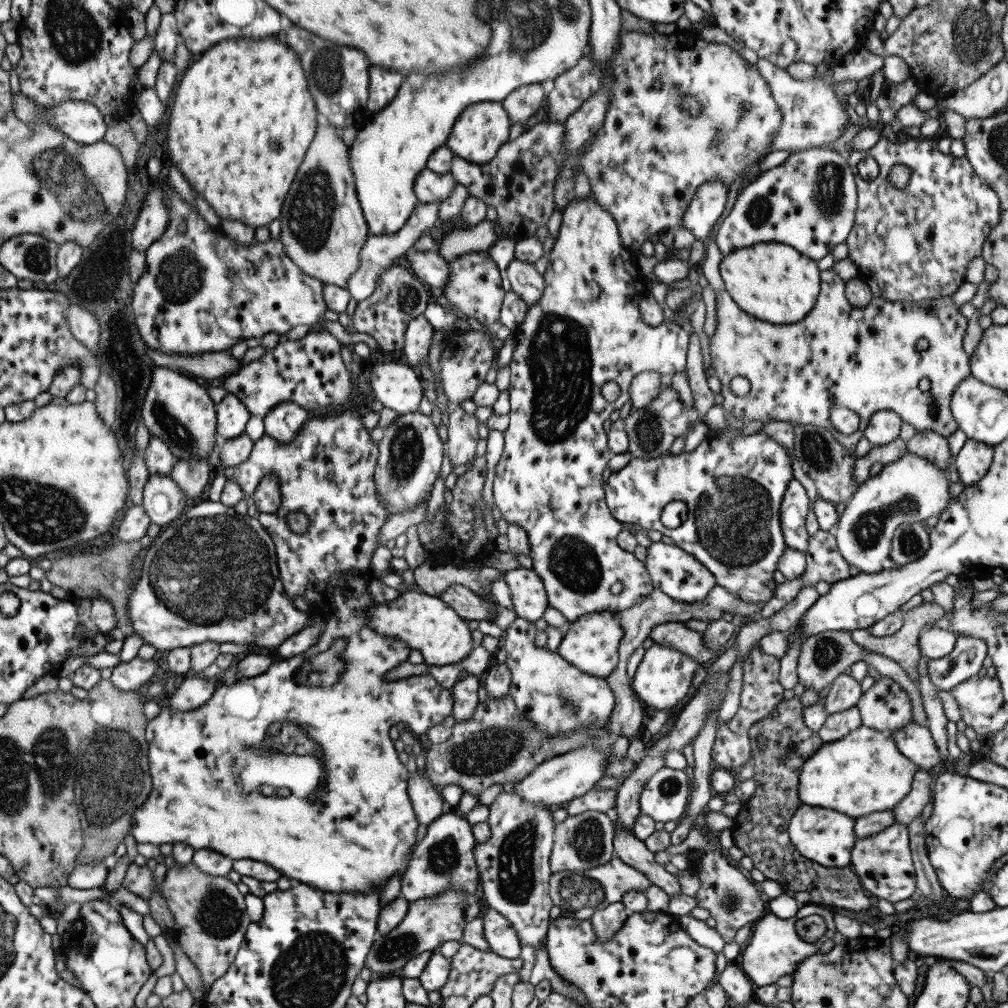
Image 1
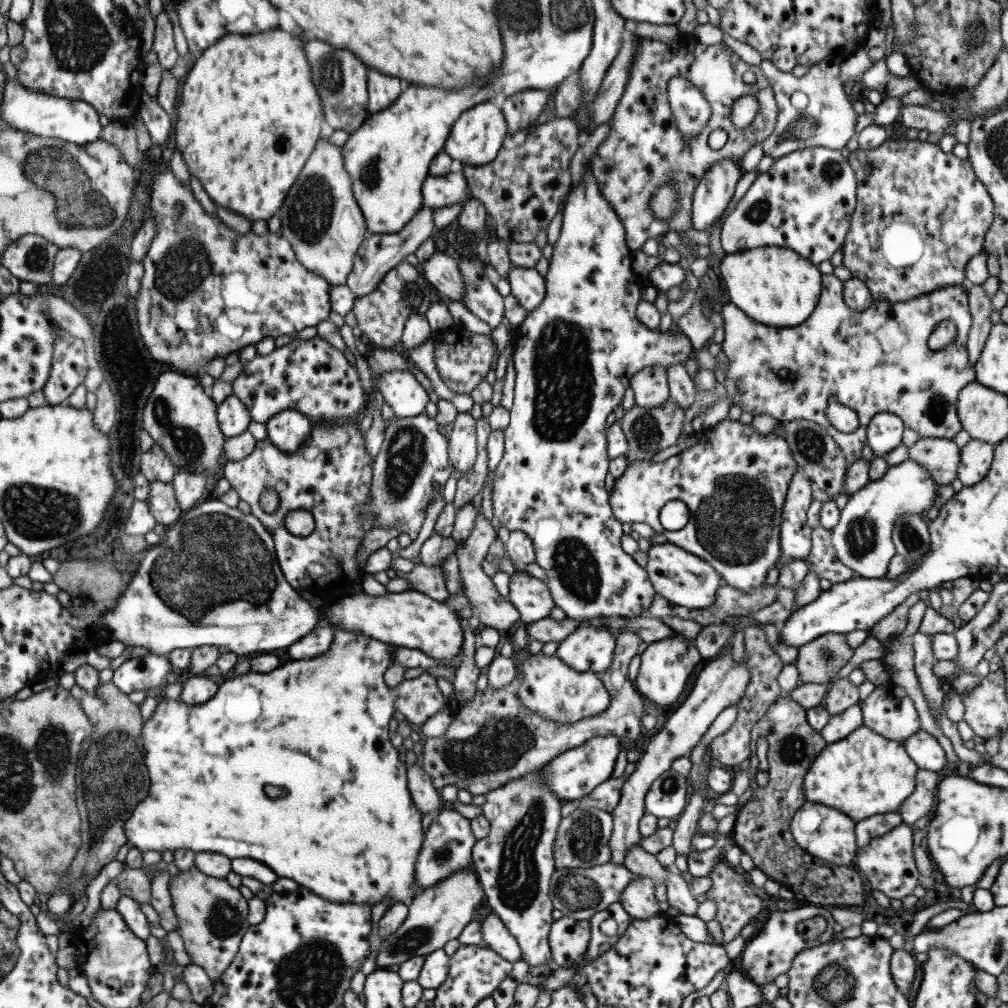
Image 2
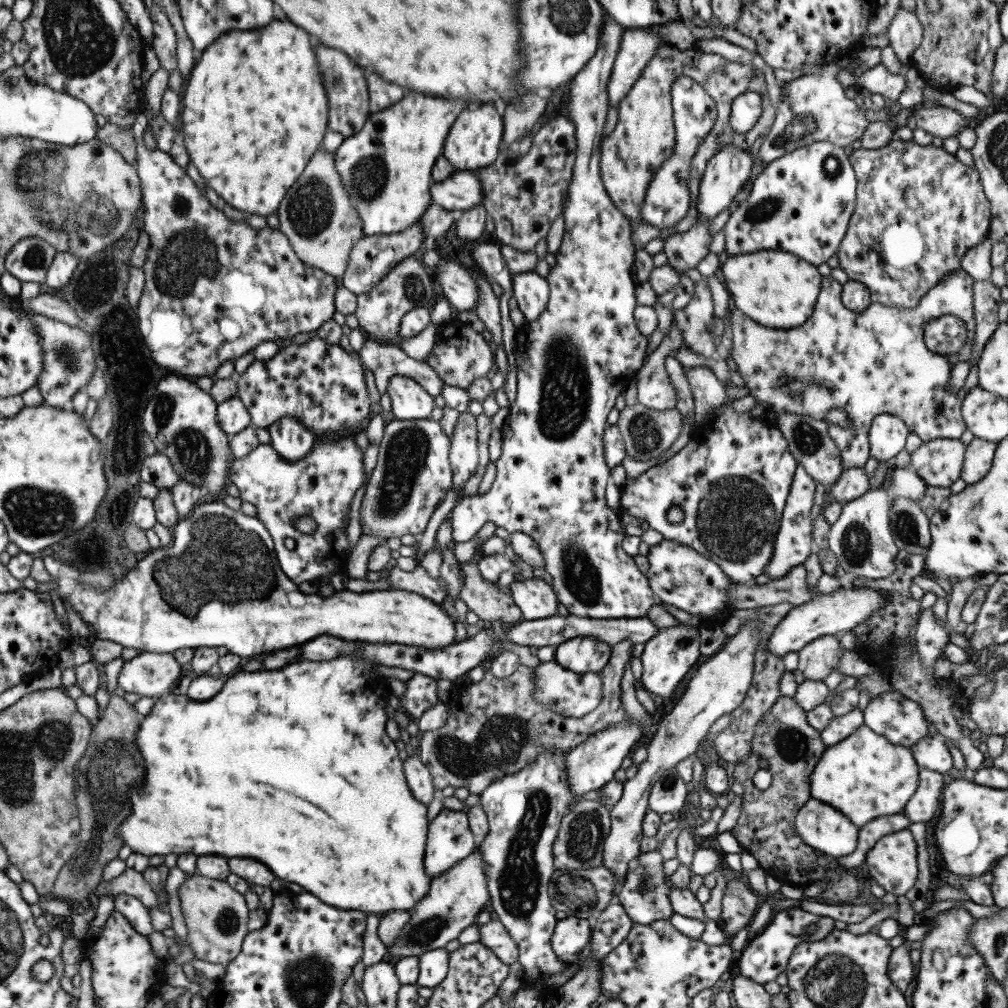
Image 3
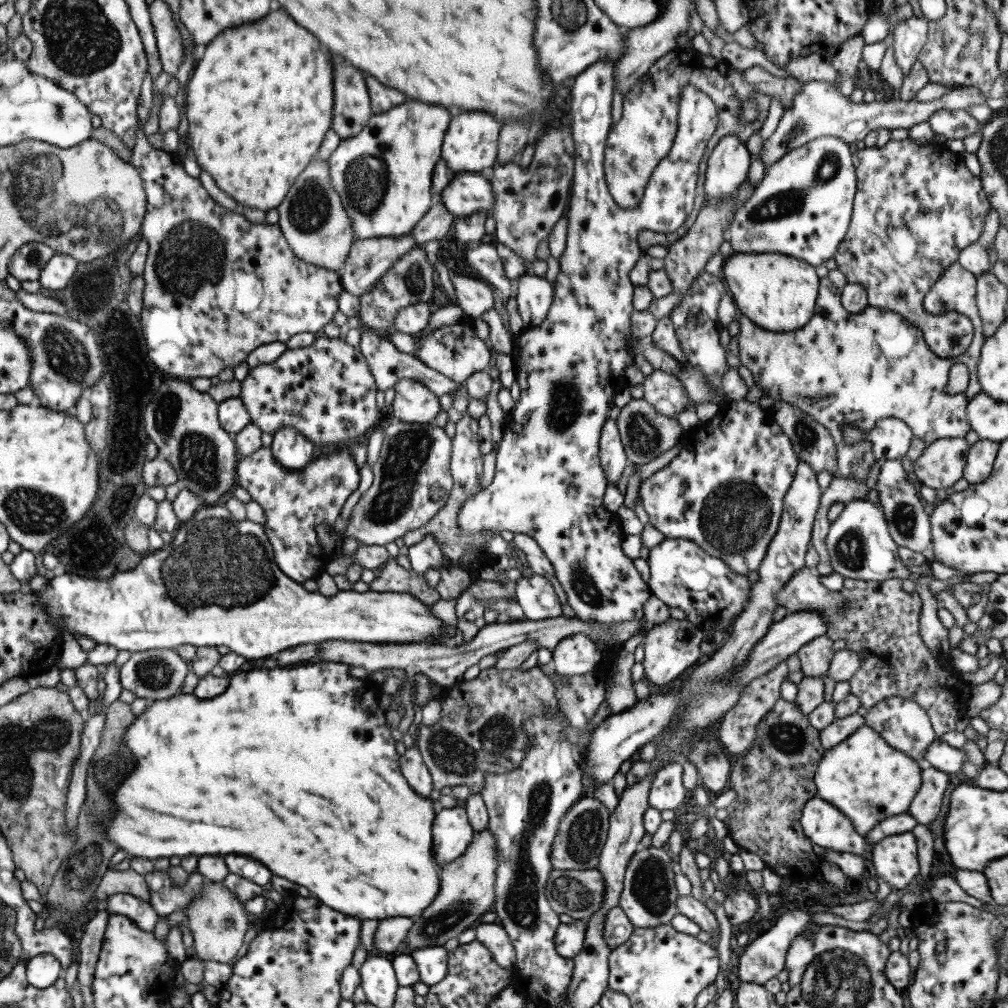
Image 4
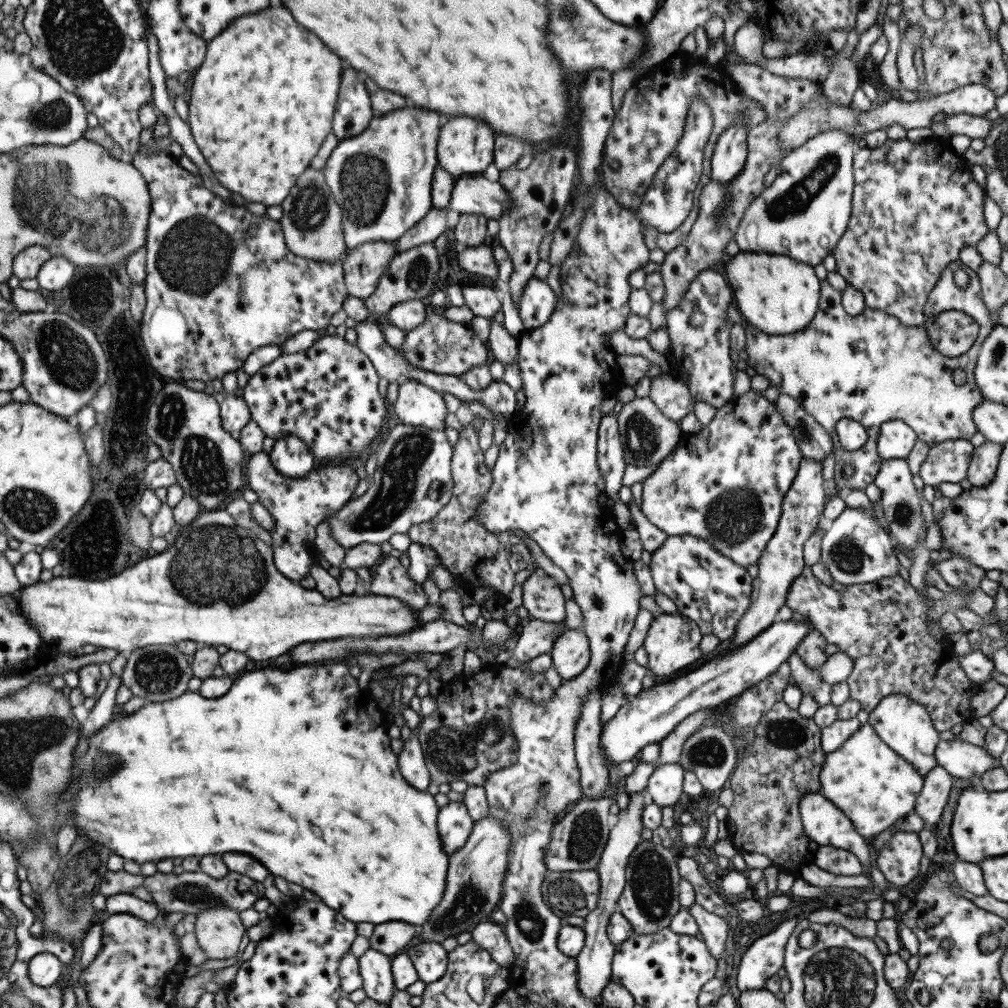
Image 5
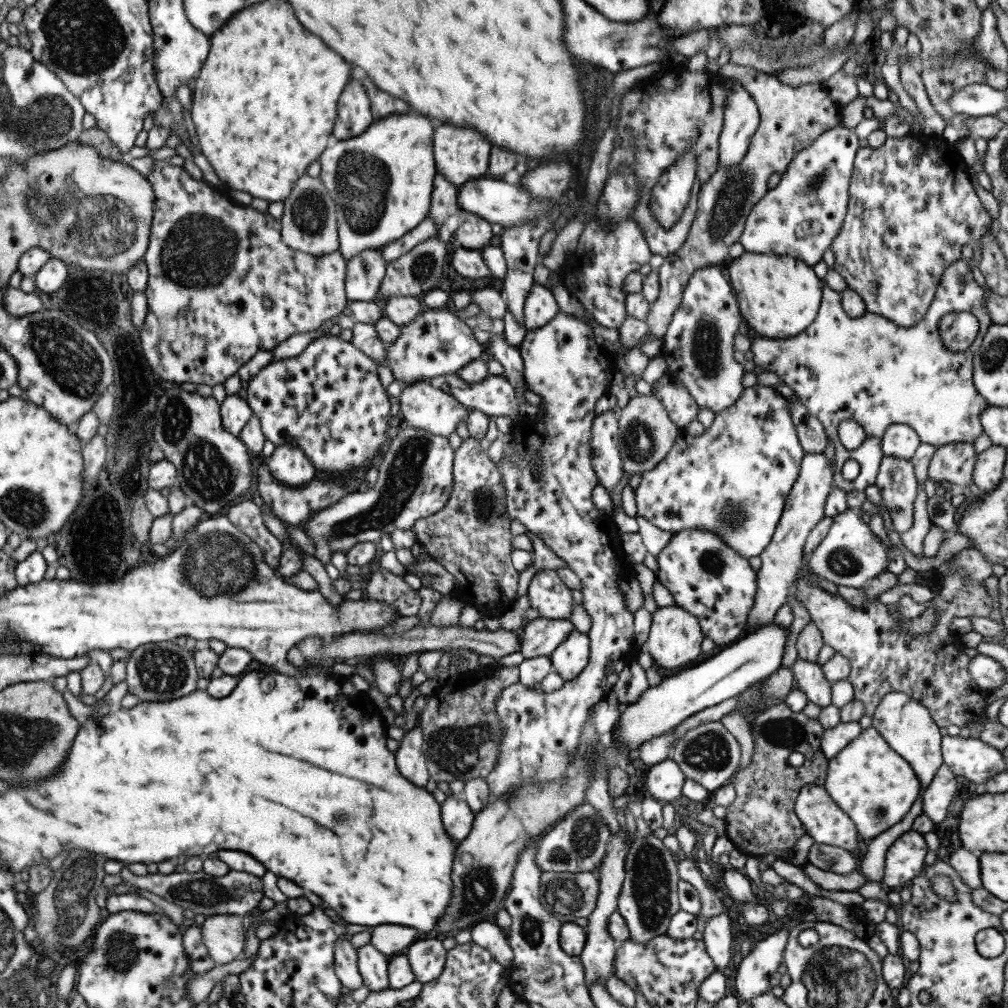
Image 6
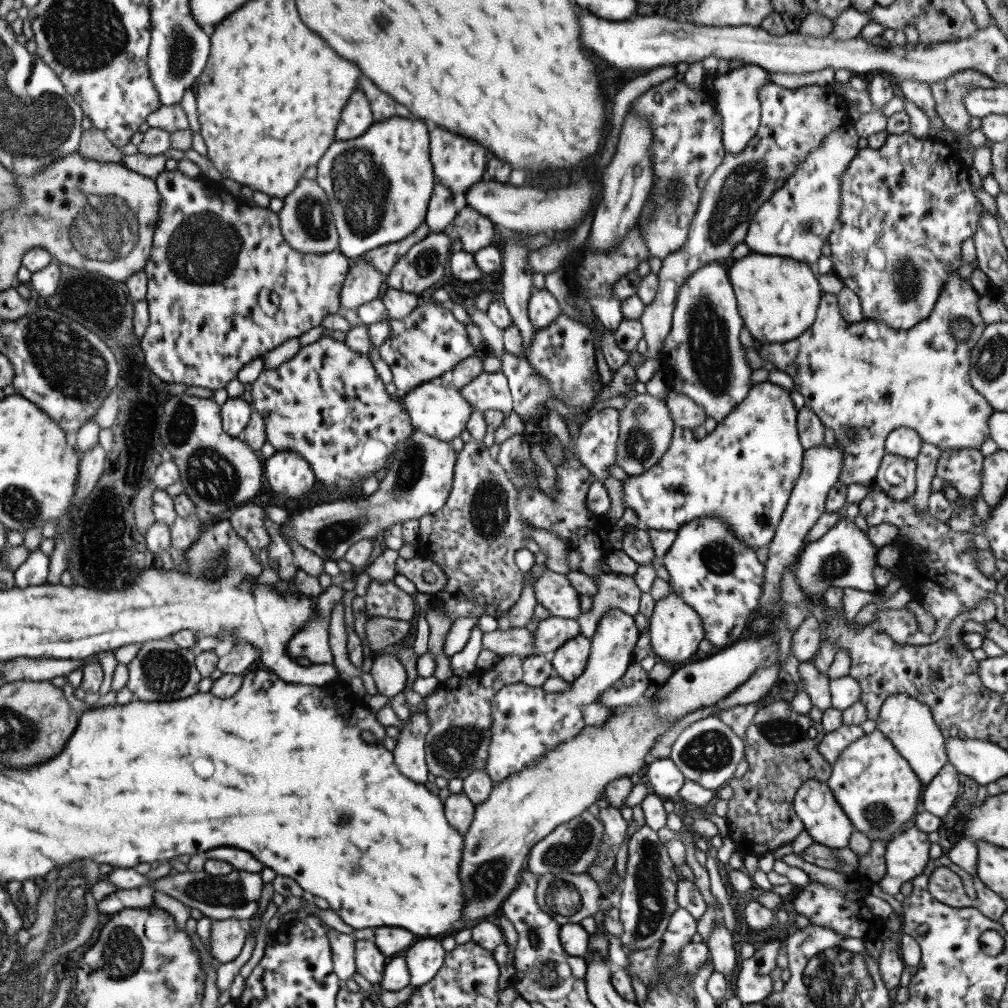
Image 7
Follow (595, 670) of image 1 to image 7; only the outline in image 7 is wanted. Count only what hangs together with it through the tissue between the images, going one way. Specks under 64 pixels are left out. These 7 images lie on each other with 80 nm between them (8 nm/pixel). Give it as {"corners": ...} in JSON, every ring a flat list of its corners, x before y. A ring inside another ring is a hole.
{"corners":[[580,634,569,638,549,655,551,667,555,675,566,683,573,683,585,669,590,643]]}

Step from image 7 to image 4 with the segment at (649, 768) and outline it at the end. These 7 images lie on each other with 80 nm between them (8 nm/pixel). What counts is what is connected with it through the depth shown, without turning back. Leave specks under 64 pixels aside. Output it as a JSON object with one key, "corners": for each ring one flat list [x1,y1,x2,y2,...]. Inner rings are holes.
{"corners":[[680,762,667,764,657,770,650,784,647,802,655,810,677,810,685,799]]}

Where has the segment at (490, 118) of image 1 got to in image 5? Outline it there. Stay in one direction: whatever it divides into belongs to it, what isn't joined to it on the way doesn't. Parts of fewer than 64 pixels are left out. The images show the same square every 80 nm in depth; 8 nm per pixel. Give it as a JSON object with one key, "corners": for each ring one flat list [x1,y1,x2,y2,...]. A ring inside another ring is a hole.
{"corners":[[468,116,448,118,437,133,435,154,437,166,443,168,455,182,461,177,480,175,493,163,493,129,485,122]]}

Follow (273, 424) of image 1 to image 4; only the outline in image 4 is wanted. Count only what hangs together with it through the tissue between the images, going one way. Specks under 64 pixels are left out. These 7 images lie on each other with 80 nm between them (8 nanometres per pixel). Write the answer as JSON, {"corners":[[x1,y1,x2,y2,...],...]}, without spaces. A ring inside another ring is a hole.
{"corners":[[295,427,272,432,270,449,278,465,289,470,302,469,315,454,314,444]]}

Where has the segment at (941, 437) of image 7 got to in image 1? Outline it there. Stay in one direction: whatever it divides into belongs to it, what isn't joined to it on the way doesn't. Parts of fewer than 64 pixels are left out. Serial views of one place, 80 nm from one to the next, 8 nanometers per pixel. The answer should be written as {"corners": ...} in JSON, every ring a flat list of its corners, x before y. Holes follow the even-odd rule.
{"corners":[[823,270,819,272,819,290,816,296,814,305,811,310,796,323,789,324,771,324,756,318,747,316,733,299,729,296,727,291,716,292,715,297,715,329,709,339,709,356,711,359,710,372,719,380,720,394,723,397,723,402,720,406,723,410,731,413,733,417,739,419,743,423,751,421,769,422,769,421,783,421,789,422,791,425,795,424,811,424,816,427,824,428,832,433,832,437,837,440,840,445,843,445,853,456,855,444,861,436,864,436,863,430,869,421,869,418,879,410,889,410,895,412,901,422,912,424,916,431,931,431,940,434,947,438,951,432,957,429,957,423,951,417,949,411,950,396,955,390,957,384,961,383,964,378,970,375,968,356,963,352,962,338,966,331,966,318,961,316,958,311,958,306,950,299,950,294,946,296,938,296,937,298,922,299,917,301,895,301,891,302,879,297,872,297,872,299,863,307,854,307,844,295,844,281,833,272,833,270],[735,376,743,376,749,382,749,390,743,396,736,396,729,389,729,380],[835,404,836,406,844,406,845,408,855,412,858,417,858,429,855,433,850,435,838,434,838,430,834,430,831,421,829,421,829,407]]}

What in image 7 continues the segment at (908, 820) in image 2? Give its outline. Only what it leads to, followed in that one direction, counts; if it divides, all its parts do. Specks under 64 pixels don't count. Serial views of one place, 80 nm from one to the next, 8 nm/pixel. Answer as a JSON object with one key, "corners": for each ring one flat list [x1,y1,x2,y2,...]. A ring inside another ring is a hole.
{"corners":[[946,763,939,770,922,793,923,811,937,818,943,818,947,814,947,809,959,793,959,781,956,776,957,772,950,763]]}

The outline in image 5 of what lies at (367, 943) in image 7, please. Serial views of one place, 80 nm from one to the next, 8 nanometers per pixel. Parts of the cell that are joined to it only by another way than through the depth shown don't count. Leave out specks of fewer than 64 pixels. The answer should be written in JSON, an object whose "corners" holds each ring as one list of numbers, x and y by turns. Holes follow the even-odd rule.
{"corners":[[371,948,358,958,358,973,362,978,365,996,375,1002,388,1004,396,988,390,969,391,957]]}

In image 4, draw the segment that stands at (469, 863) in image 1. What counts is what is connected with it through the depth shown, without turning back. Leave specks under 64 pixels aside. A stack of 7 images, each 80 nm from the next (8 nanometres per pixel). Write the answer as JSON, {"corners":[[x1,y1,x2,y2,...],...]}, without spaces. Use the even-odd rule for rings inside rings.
{"corners":[[462,806,438,807,431,825,432,857,439,866,459,858,473,840,474,830]]}

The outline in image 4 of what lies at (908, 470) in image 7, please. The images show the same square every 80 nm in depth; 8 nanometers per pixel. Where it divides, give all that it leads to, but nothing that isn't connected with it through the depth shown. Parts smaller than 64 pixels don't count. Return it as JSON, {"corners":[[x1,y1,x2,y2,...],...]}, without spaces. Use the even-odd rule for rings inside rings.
{"corners":[[900,459,880,461,879,473,874,488,883,509,888,533,897,546,905,546,913,552,923,552,930,542,928,514,923,511,923,503,907,479]]}

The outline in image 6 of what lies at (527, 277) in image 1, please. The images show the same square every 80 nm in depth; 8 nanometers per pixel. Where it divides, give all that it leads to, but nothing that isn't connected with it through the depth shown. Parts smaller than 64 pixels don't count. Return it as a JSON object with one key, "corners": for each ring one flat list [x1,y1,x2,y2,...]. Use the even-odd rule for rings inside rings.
{"corners":[[533,284,526,292,522,306,523,325,527,331,547,324,559,311,551,290]]}

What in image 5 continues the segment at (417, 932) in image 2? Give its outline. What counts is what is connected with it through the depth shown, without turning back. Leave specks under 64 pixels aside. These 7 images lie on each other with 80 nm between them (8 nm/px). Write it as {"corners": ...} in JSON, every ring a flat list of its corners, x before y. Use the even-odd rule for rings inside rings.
{"corners":[[490,814,473,823,471,834,461,848,448,856,445,890,441,902,431,910,413,942,433,941,440,943,459,933,470,932,476,923,488,920,501,900,501,883,507,868,510,843,508,830]]}

